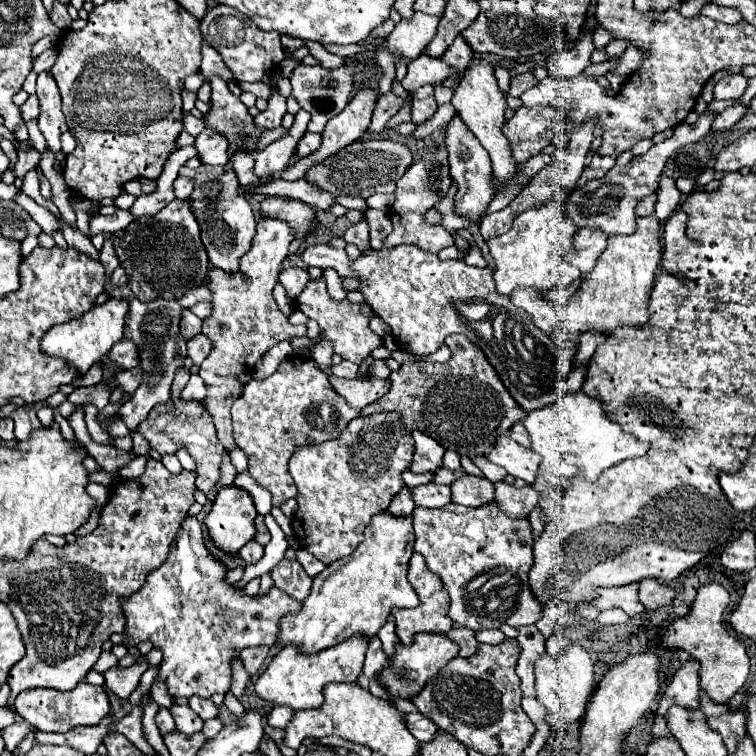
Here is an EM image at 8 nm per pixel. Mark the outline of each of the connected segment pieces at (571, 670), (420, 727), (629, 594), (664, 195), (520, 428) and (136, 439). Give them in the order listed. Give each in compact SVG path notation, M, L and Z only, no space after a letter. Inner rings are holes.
M569 646L565 652L559 656L553 656L545 652L537 662L535 662L535 688L537 688L537 700L549 710L547 722L551 726L569 726L579 722L585 714L585 706L589 696L593 694L595 678L593 678L593 662L587 654L585 648L581 646Z
M411 712L407 714L407 728L409 732L419 740L419 742L431 742L437 734L437 726L423 714L419 712Z
M639 582L633 584L625 584L625 586L613 586L613 588L605 588L599 590L599 598L593 600L591 604L597 610L607 610L607 608L621 608L625 610L625 614L629 618L641 616L645 612L645 606L641 604L639 596Z
M667 176L660 178L656 195L659 196L659 200L657 200L657 206L655 206L655 216L661 222L665 222L677 210L683 196L676 186L675 179Z
M519 420L517 424L513 424L513 428L509 430L509 436L511 436L515 442L519 442L519 444L529 446L529 436L527 436L527 430L525 430L525 426L523 426L523 420Z
M131 432L131 438L133 438L133 452L135 454L143 454L143 456L149 456L149 442L145 438L141 438L139 432Z

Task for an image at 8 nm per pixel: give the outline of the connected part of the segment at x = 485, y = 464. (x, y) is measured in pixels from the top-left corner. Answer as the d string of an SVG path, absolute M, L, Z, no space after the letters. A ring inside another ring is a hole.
M476 456L473 459L474 464L483 472L483 475L492 483L501 481L507 475L504 468L491 464L488 459L484 456Z

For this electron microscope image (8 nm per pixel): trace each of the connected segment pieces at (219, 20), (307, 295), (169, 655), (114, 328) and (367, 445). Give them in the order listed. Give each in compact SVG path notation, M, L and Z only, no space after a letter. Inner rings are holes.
M229 6L211 8L201 20L201 32L205 42L209 42L225 60L237 82L259 82L267 72L275 72L285 58L279 32L263 32L245 14Z
M323 278L311 280L305 286L301 296L297 298L297 308L319 324L319 328L323 330L323 338L329 338L333 342L335 352L343 360L361 364L375 348L379 348L383 344L383 338L379 338L377 334L373 334L369 330L369 320L375 316L375 312L367 304L353 304L349 300L337 302L333 298L327 298L327 284L323 282Z
M185 518L181 538L173 544L167 562L149 574L137 594L123 602L127 616L127 628L123 632L125 646L137 646L145 640L161 648L163 662L157 678L169 686L173 698L211 698L217 692L225 694L231 686L233 654L249 646L273 646L281 616L301 610L301 602L279 588L271 588L263 598L249 598L227 584L225 576L227 570L203 544L203 530L197 518Z
M109 298L105 304L95 304L89 312L85 312L81 318L71 320L61 326L53 326L41 340L43 352L49 356L57 356L73 364L81 374L85 374L97 360L105 358L111 346L123 338L125 328L125 316L129 312L127 300Z
M377 412L373 416L353 418L337 440L323 442L319 446L297 448L289 460L289 472L297 484L297 512L291 518L291 528L295 532L301 548L309 550L323 564L331 564L347 554L351 554L359 544L363 530L375 514L381 514L391 504L393 496L405 486L401 474L413 462L413 436L397 424L397 412Z

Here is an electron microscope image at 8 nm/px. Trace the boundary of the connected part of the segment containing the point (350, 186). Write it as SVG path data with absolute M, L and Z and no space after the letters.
M357 140L331 158L315 164L305 180L317 184L319 188L331 192L331 196L361 196L369 198L375 192L395 192L397 180L413 164L413 154L409 146L393 140Z

